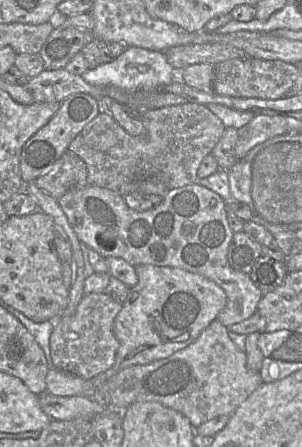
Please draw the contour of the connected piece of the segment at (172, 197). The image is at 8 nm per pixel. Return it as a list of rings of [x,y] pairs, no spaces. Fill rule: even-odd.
[[[196,183],[186,185],[184,187],[180,187],[176,189],[171,189],[167,191],[167,193],[164,195],[163,201],[157,207],[154,207],[144,212],[138,212],[128,207],[128,205],[125,202],[124,196],[121,196],[118,193],[106,188],[86,185],[84,187],[71,190],[67,192],[66,194],[64,194],[62,197],[58,199],[58,204],[63,210],[63,212],[65,213],[69,224],[73,228],[79,240],[83,242],[88,248],[95,250],[98,254],[100,254],[101,256],[105,258],[108,258],[108,257],[122,258],[125,261],[127,261],[129,264],[133,265],[134,267],[141,264],[151,264],[155,266],[169,266],[169,267],[181,268],[186,271],[202,275],[206,277],[207,279],[215,282],[218,286],[220,286],[225,291],[227,295],[226,306],[219,313],[217,317],[217,319],[227,328],[229,328],[235,323],[239,323],[245,319],[250,318],[257,311],[258,303],[263,297],[263,293],[252,282],[249,274],[236,271],[232,269],[228,264],[228,260],[227,260],[228,248],[234,233],[232,232],[227,219],[227,206],[226,206],[227,203],[214,191]]]

